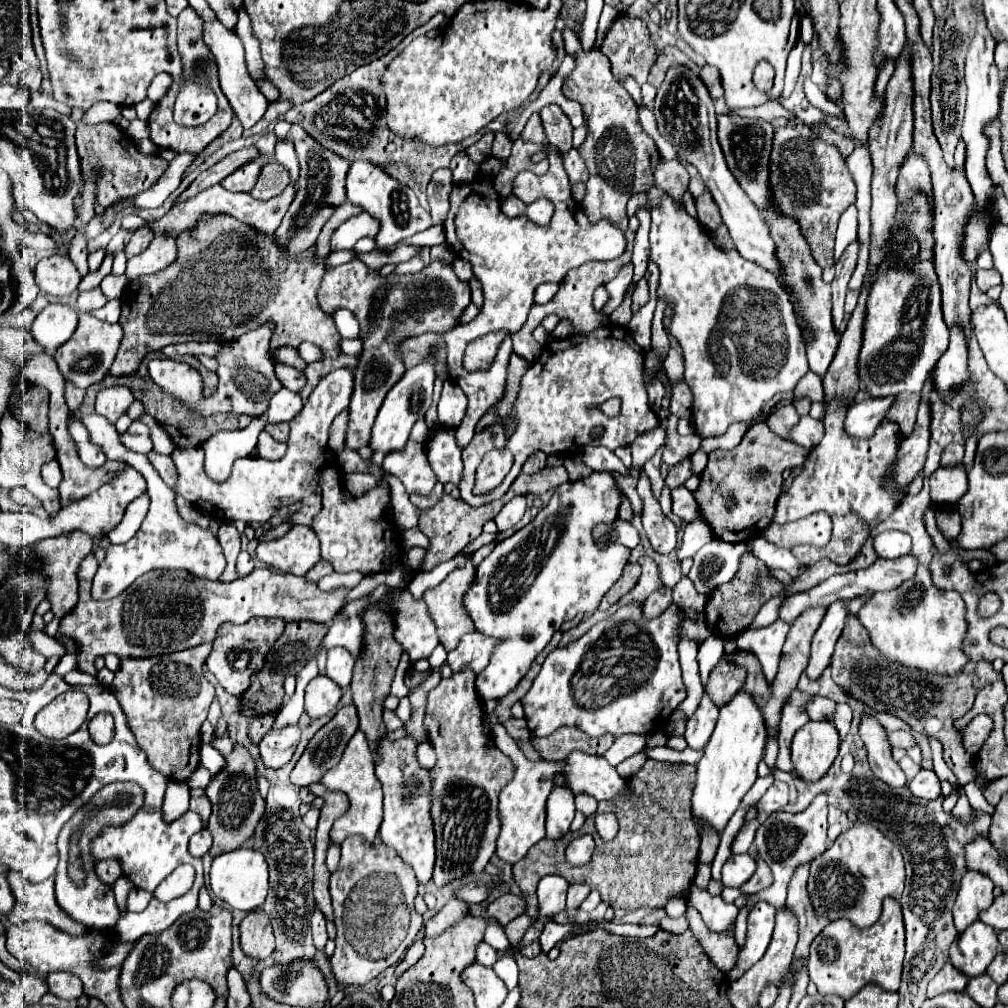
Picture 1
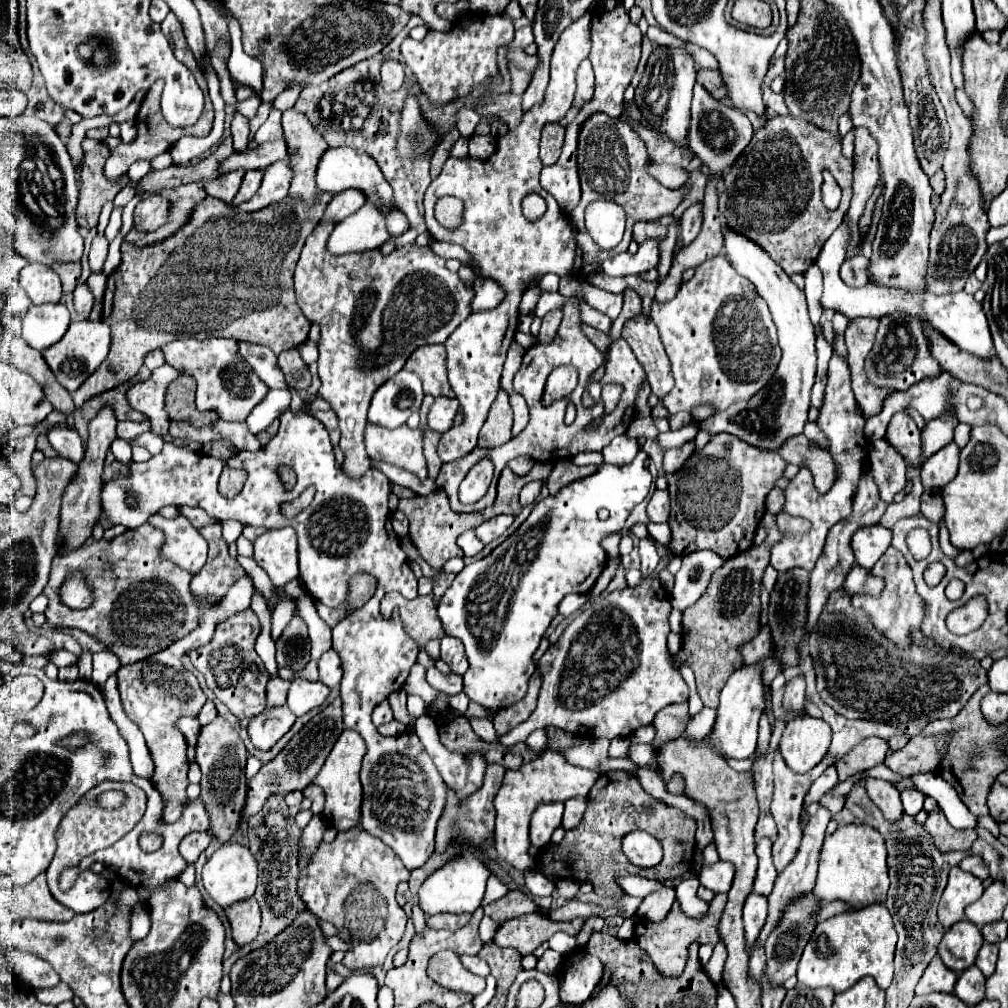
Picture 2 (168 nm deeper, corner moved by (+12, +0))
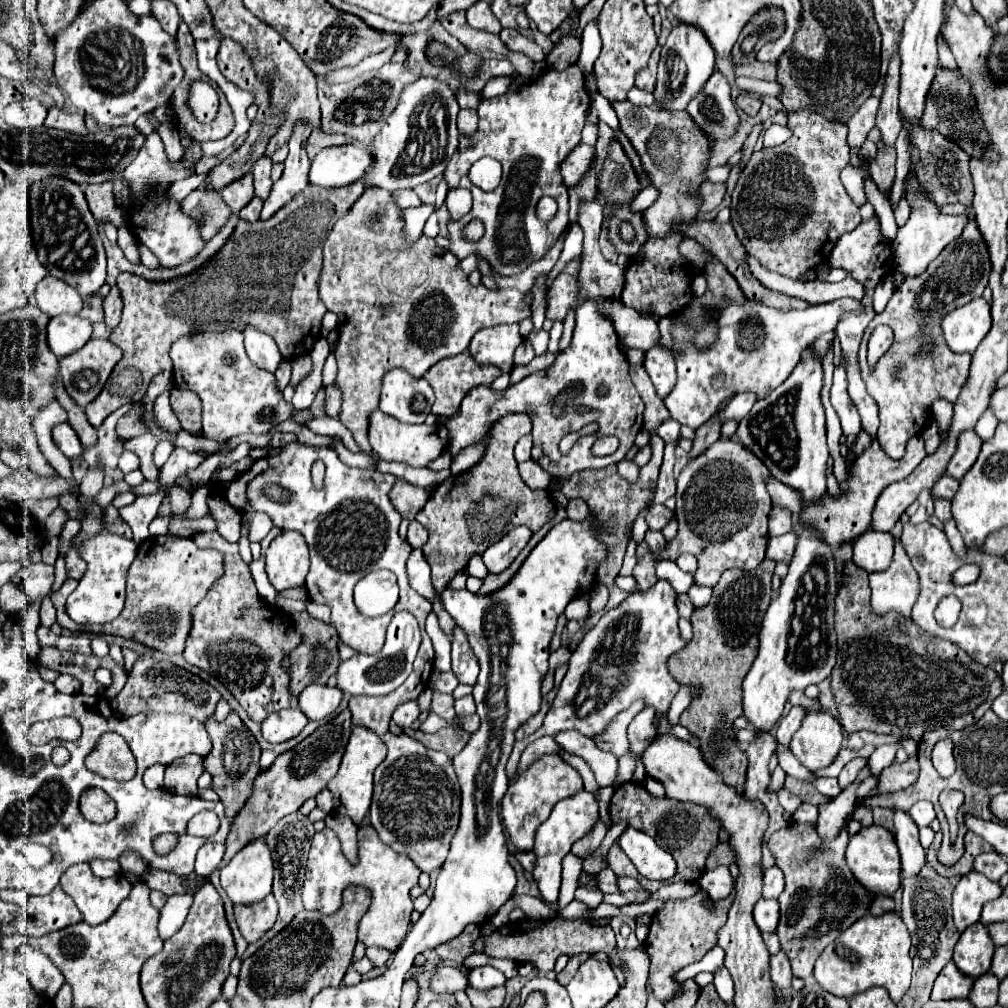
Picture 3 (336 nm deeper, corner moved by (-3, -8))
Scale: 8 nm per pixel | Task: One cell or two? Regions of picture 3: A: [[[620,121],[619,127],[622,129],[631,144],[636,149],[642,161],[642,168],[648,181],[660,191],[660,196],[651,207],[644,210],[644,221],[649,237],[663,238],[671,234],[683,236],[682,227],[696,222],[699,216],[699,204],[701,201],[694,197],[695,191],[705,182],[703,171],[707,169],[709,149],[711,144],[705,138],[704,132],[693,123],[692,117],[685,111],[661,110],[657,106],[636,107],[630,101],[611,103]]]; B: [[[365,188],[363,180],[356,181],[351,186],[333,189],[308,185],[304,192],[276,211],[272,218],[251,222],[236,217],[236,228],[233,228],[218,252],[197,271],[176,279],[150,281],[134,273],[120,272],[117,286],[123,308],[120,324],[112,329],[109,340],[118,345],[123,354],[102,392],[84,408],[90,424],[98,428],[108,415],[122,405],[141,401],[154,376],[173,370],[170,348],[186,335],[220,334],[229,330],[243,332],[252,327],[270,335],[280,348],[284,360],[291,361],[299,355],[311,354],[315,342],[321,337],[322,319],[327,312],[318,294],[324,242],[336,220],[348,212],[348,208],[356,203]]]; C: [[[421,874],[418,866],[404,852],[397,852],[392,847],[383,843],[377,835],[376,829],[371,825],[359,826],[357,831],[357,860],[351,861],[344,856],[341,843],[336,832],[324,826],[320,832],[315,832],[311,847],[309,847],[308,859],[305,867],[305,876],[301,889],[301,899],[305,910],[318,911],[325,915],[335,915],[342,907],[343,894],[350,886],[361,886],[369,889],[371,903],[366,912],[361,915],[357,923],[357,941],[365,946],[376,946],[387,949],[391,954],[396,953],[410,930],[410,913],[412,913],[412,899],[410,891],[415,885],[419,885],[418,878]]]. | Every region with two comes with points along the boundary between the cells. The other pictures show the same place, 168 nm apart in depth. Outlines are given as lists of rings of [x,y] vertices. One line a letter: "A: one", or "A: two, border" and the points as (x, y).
A: one
B: one
C: one

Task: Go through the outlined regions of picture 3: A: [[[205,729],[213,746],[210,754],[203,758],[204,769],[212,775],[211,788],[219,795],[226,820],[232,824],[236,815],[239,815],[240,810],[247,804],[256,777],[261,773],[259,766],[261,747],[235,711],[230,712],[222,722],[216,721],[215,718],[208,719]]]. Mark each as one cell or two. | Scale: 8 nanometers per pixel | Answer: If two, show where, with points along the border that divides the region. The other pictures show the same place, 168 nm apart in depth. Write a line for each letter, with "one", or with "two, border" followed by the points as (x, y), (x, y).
A: one

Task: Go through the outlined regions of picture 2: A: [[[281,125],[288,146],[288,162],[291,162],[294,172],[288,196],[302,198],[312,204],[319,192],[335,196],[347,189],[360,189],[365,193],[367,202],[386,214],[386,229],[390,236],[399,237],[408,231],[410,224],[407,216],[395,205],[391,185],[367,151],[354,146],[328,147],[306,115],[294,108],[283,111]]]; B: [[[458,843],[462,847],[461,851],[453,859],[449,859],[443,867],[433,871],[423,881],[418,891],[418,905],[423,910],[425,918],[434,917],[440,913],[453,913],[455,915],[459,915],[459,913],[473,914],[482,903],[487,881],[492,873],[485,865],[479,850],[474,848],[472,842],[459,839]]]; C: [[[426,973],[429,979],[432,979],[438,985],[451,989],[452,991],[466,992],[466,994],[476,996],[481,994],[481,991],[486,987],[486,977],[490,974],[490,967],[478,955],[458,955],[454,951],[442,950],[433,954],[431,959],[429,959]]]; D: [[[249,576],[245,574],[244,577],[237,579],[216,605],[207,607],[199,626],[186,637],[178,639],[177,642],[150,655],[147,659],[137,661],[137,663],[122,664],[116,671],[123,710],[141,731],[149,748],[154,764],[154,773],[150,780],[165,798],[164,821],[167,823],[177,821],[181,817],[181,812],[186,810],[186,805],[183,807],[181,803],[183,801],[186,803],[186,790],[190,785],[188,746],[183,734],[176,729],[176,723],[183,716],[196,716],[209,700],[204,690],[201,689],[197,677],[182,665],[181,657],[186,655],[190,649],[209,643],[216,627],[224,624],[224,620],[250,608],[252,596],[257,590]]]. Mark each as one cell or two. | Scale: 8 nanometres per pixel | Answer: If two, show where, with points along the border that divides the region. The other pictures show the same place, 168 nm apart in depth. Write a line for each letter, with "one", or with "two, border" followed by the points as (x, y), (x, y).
A: two, border (328, 148), (320, 155), (314, 172), (316, 187), (320, 191)
B: one
C: two, border (459, 955), (460, 962), (468, 970), (485, 978)
D: one

